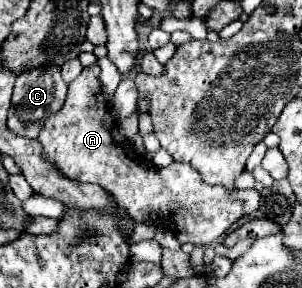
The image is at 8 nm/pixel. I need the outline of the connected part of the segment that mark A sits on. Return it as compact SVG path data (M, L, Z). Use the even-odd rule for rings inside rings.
M98 64L86 66L80 76L70 82L64 106L46 120L46 130L42 128L38 136L44 146L44 156L52 158L64 176L100 184L116 196L118 204L124 206L136 222L156 222L170 228L180 244L214 244L238 218L258 208L260 194L256 190L228 192L224 186L204 184L198 172L188 164L174 162L166 168L142 164L132 144L128 146L128 140L118 132L116 120L112 122L98 76Z

